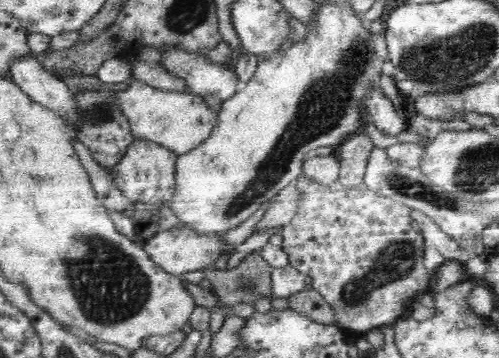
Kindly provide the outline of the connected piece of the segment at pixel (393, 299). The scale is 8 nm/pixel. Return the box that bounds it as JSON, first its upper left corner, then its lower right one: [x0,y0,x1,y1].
[280,173,432,335]

